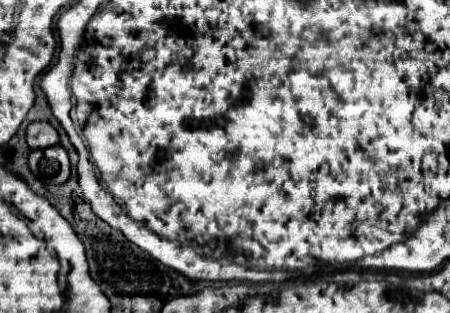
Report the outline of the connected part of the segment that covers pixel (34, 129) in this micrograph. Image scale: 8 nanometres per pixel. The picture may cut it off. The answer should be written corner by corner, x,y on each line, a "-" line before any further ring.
37,121
37,123
31,123
27,127
25,139
27,139
27,145
31,149
43,149
43,147
57,145
59,143
59,133
55,131
55,127
51,123

